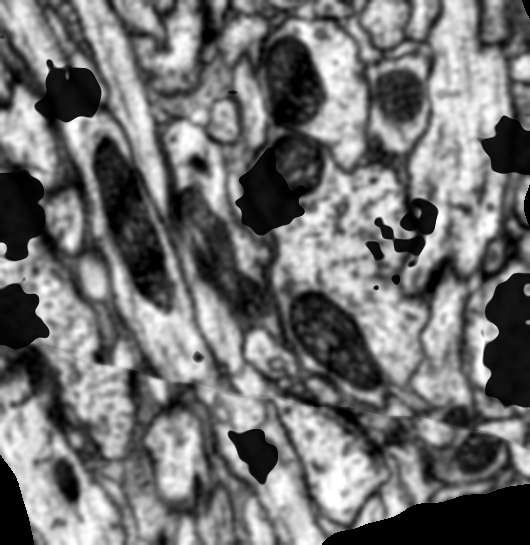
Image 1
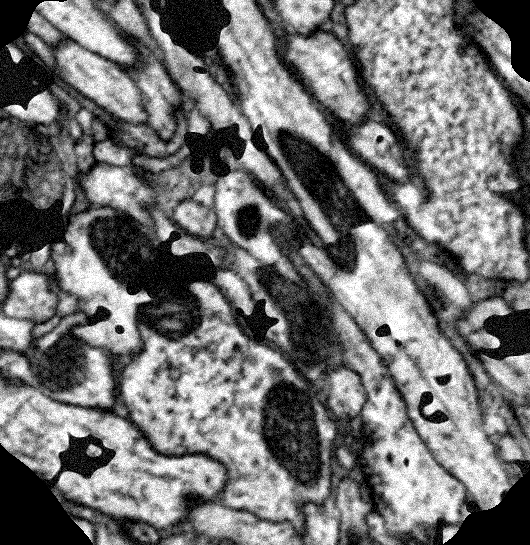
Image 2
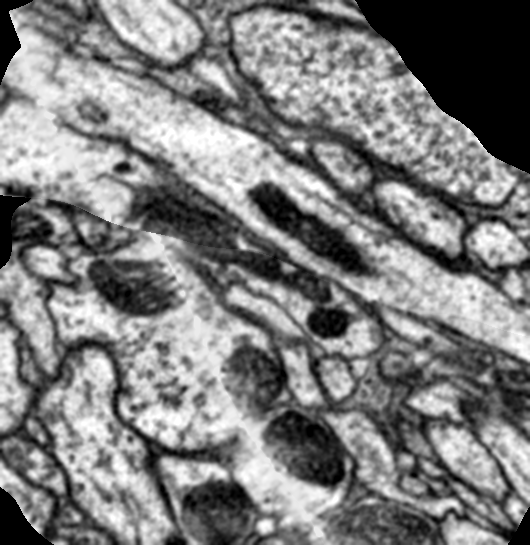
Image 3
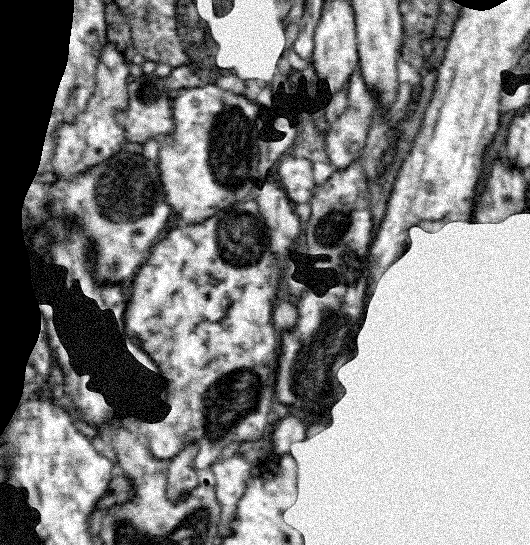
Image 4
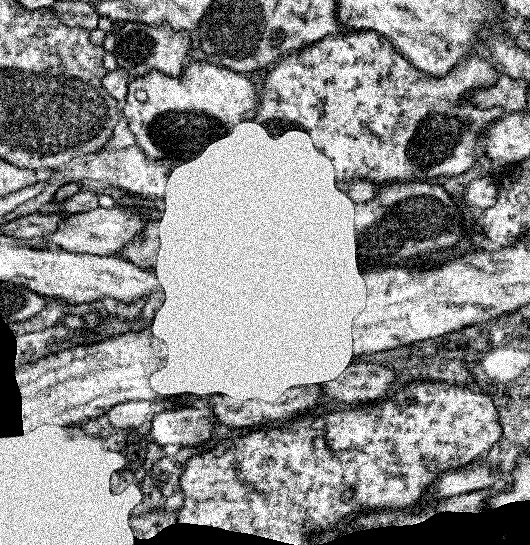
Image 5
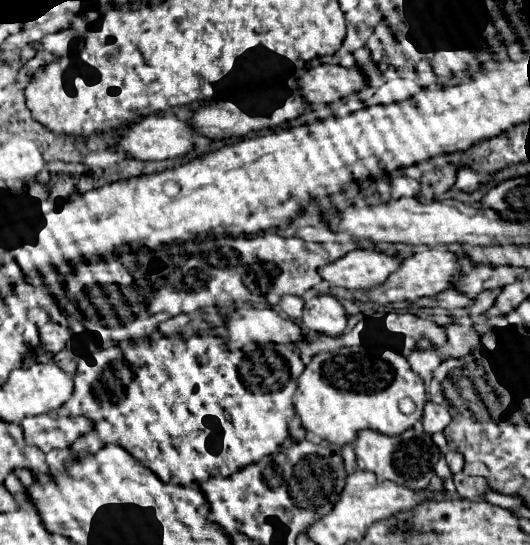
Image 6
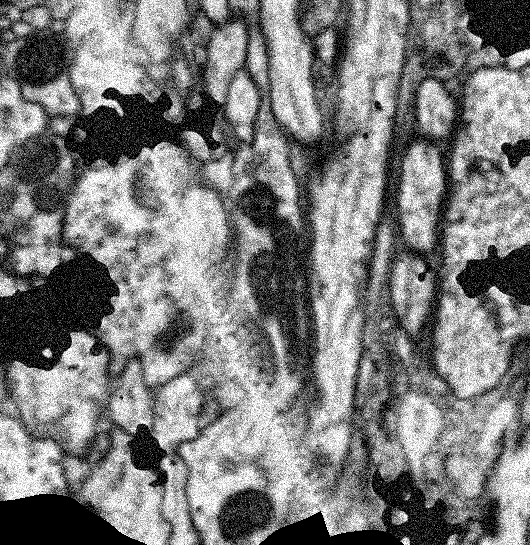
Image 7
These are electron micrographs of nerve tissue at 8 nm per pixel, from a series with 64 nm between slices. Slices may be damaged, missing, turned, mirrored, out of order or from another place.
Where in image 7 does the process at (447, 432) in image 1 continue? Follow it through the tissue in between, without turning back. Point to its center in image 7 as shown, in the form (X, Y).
(131, 407)

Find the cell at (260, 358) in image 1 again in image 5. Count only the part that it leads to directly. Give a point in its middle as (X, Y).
(483, 192)

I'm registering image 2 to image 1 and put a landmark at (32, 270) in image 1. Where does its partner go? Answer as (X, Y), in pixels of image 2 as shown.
(426, 136)

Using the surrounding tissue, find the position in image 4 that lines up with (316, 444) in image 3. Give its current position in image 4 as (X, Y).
(240, 146)

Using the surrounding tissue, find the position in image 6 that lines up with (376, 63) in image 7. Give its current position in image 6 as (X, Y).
(371, 137)

